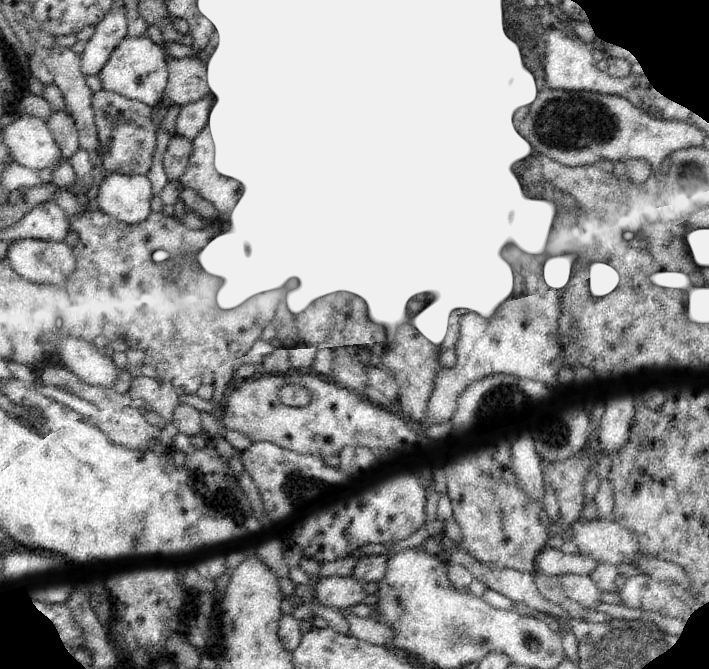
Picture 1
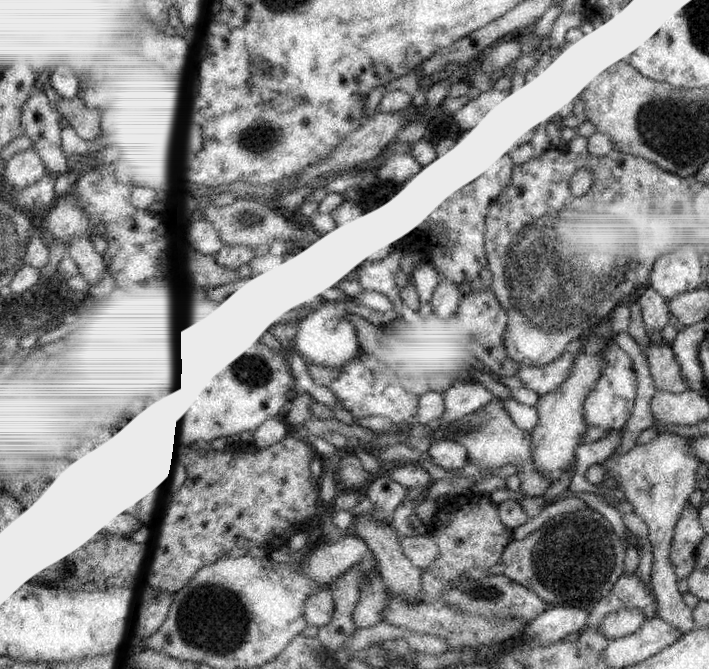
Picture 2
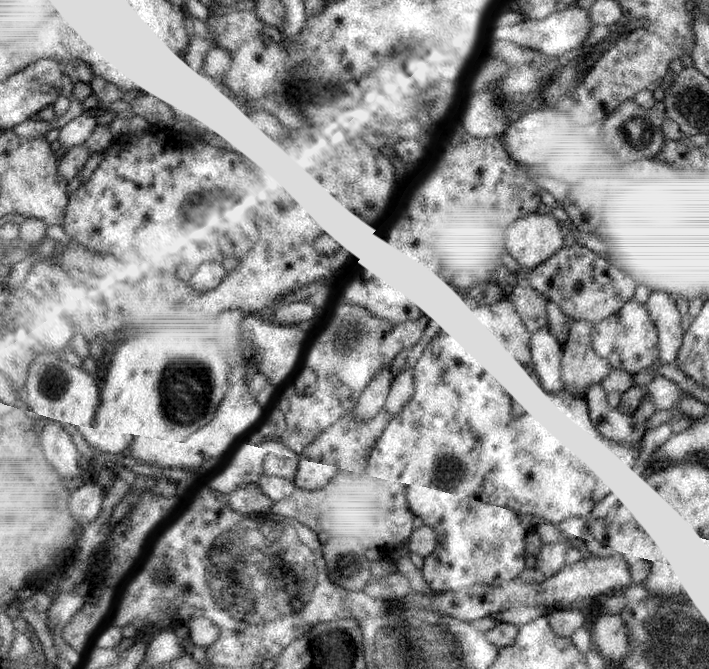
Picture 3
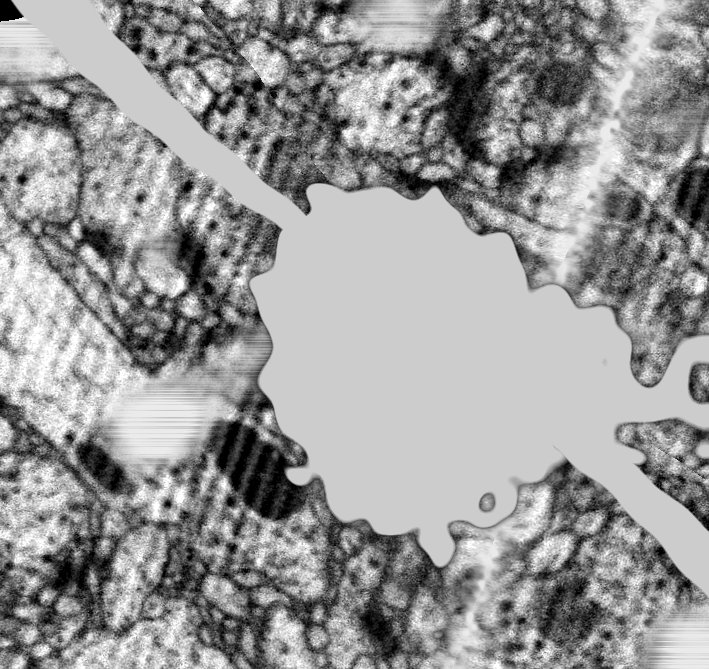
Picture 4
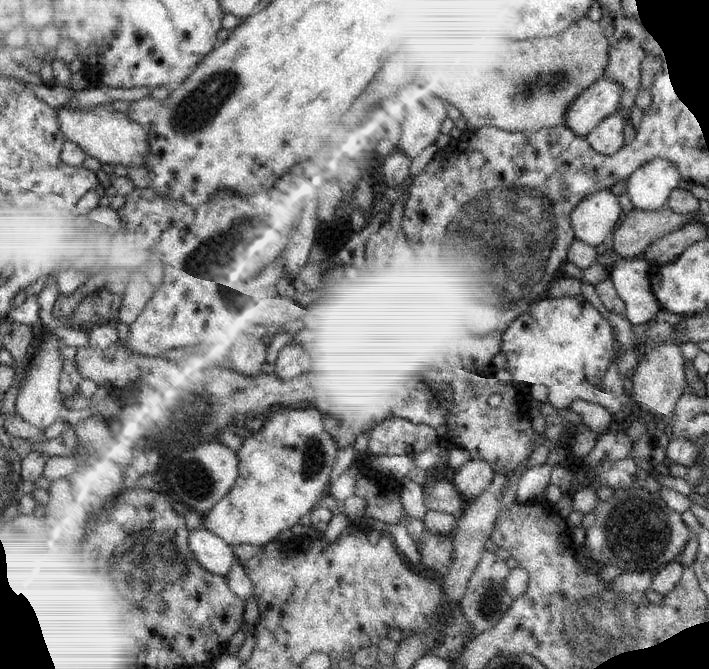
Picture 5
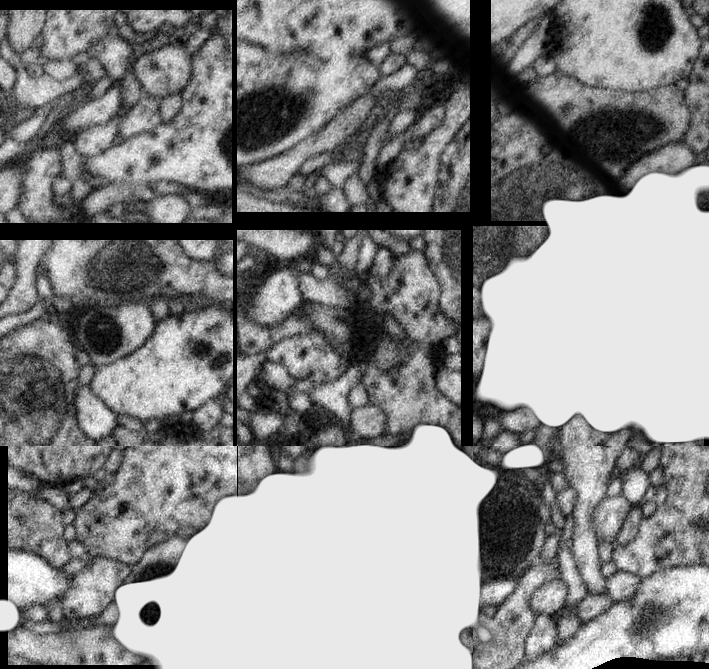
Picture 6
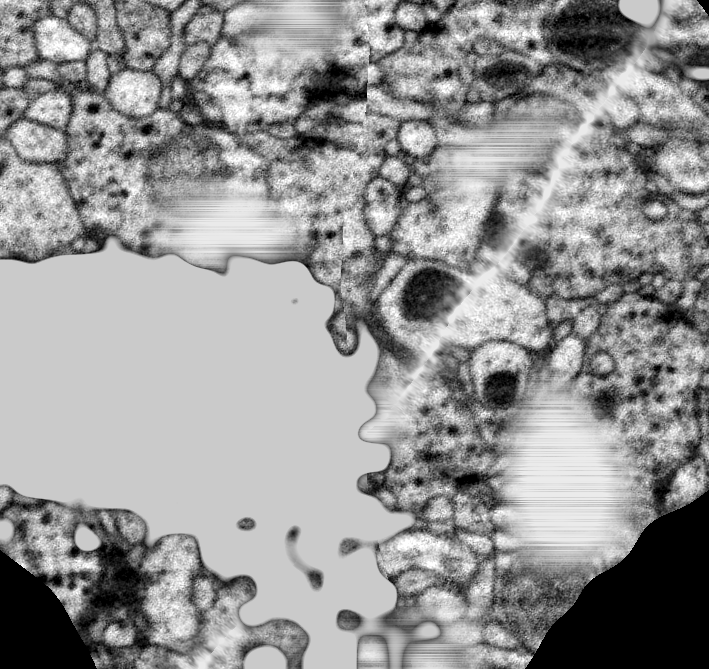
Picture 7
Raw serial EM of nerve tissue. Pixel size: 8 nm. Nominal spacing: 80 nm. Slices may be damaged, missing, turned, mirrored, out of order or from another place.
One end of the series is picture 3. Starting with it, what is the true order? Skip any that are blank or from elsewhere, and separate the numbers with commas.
3, 1, 7, 4, 5, 6, 2

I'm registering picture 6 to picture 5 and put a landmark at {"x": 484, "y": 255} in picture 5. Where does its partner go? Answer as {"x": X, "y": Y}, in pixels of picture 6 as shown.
{"x": 497, "y": 232}

